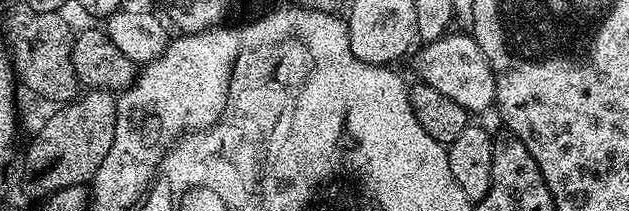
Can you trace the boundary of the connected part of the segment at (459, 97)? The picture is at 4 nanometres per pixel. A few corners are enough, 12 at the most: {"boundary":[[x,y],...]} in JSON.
{"boundary":[[452,31],[414,53],[422,83],[468,113],[495,104],[474,36]]}

